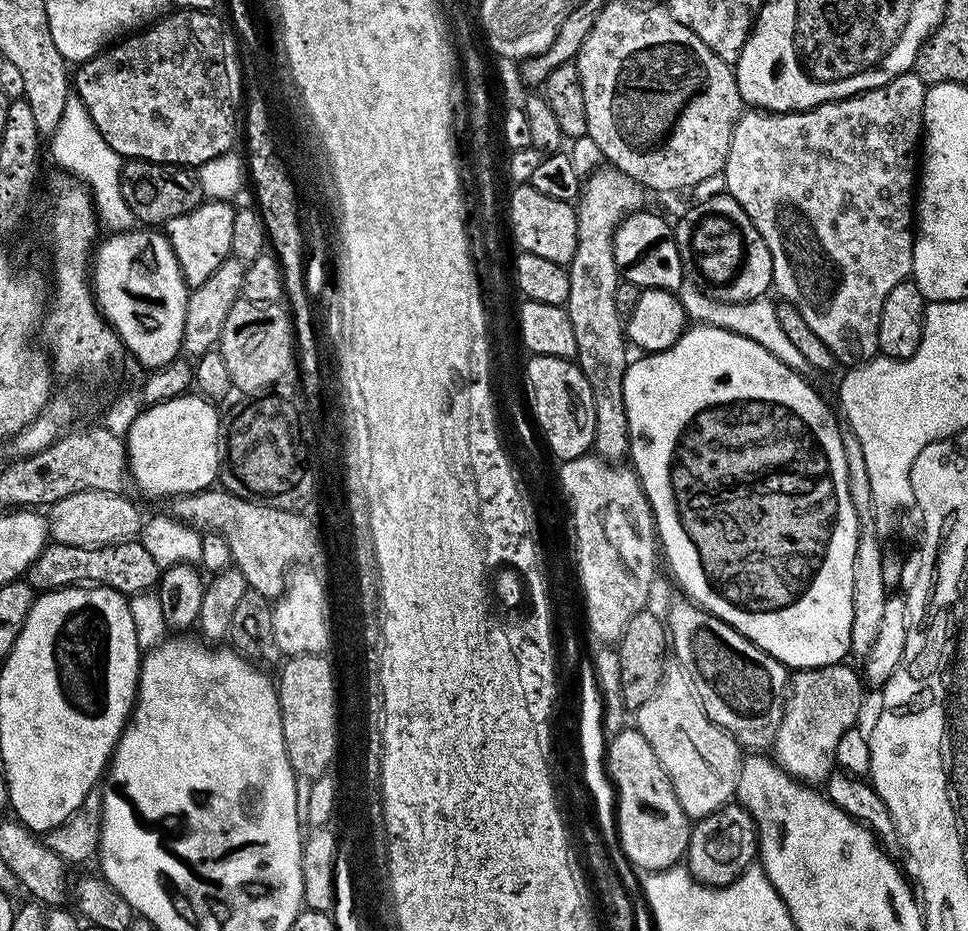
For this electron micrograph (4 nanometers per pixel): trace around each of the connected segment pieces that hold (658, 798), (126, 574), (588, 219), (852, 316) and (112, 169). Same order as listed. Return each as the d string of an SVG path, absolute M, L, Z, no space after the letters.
M626 726L607 741L606 771L618 793L614 815L619 851L633 866L645 868L648 874L679 865L688 850L690 817L682 810L670 778L658 762L658 754L650 750L650 742L642 738L635 726Z
M139 539L101 548L83 548L82 546L66 546L49 542L29 566L26 579L29 586L40 594L57 592L60 588L91 586L109 588L129 597L138 592L155 589L160 582L161 571L153 555L146 550L146 546Z
M611 166L603 167L589 176L587 173L580 190L580 198L574 204L578 218L578 250L574 250L574 258L567 265L570 274L570 298L566 307L570 326L574 326L574 360L580 365L594 394L595 451L613 462L620 462L628 456L624 379L630 363L630 345L626 339L625 321L618 306L614 306L614 294L622 277L614 262L612 239L627 216L645 207L646 190L637 180L622 174L622 170Z
M915 71L901 72L895 76L891 82L881 88L875 88L869 92L862 92L859 96L850 96L846 100L831 100L828 104L820 104L817 108L807 108L805 112L765 112L763 110L744 110L741 111L740 120L734 126L734 138L730 138L730 154L726 154L726 166L722 173L722 181L726 187L727 195L732 196L738 206L742 206L742 210L746 210L746 214L750 218L750 222L754 222L754 226L758 230L758 234L762 234L762 238L766 242L766 246L770 250L770 258L772 259L772 279L775 287L780 287L780 292L785 301L791 307L797 308L802 314L802 318L809 324L810 329L818 336L832 351L835 359L844 366L855 366L857 364L867 364L873 359L878 352L878 318L882 314L882 302L886 302L886 294L890 294L890 290L894 290L894 286L898 286L898 282L909 279L912 274L912 242L914 239L914 189L918 184L918 145L922 140L922 129L924 126L924 93L926 85L916 77Z
M69 95L66 109L63 110L63 120L58 124L58 130L49 141L50 152L59 169L73 175L92 193L92 203L96 208L99 221L112 232L131 231L137 225L136 215L129 209L121 194L121 170L123 159L106 142L79 96Z

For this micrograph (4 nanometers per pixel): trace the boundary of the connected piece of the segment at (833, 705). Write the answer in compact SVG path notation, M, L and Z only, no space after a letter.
M841 662L821 668L802 668L791 673L788 695L784 698L782 726L778 726L778 734L774 741L774 759L795 779L805 782L827 781L836 763L838 738L842 738L846 730L857 727L856 719L860 716L860 703L864 700L866 688L862 683L861 673L857 669L856 673L854 669L847 668L846 665L847 663Z

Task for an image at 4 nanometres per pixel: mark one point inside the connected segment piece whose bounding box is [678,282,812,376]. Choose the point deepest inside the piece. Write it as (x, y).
(756, 319)

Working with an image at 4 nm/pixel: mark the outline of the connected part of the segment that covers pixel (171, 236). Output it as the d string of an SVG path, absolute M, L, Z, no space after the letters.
M209 199L186 214L178 214L178 218L170 218L166 235L189 289L202 286L202 282L206 282L206 278L210 278L210 274L214 274L214 270L218 270L218 266L231 257L230 237L235 213L236 208L231 203Z

